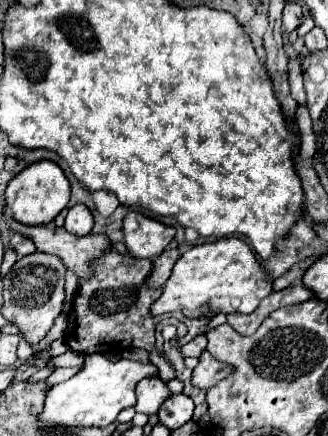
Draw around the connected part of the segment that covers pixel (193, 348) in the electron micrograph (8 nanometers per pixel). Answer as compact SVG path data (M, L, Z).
M196 336L188 344L182 344L182 346L178 346L178 340L174 340L172 346L178 348L182 352L182 356L200 356L206 348L206 336Z

